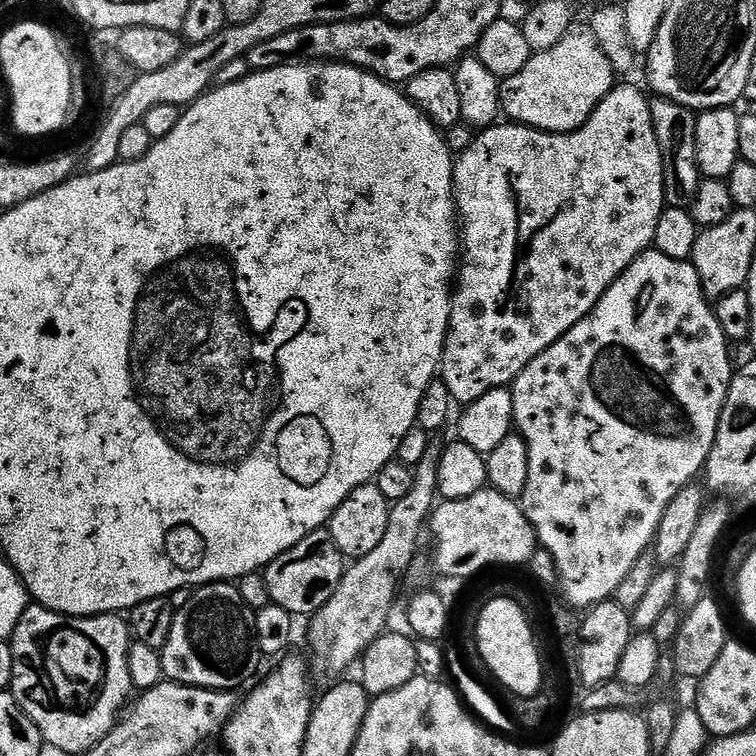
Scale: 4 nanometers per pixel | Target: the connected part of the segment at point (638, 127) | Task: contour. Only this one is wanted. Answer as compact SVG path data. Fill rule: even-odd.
M624 84L613 87L612 93L594 110L594 114L582 128L572 132L543 132L527 128L515 122L497 122L475 133L476 141L461 156L455 157L452 165L452 198L454 212L458 217L458 239L461 253L458 271L454 276L454 291L451 293L452 309L446 321L444 354L438 372L457 405L473 404L490 388L508 388L526 370L526 366L538 354L546 351L558 338L565 336L576 323L586 318L602 298L602 294L628 267L653 247L654 230L658 230L658 218L663 214L664 159L658 146L658 134L652 121L652 105L636 88Z

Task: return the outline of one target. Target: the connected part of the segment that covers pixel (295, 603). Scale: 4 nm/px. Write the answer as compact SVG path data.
M312 530L307 536L300 537L298 543L277 552L262 575L268 587L271 603L282 606L293 617L311 617L338 590L346 569L346 558L334 546L334 538L327 530Z

